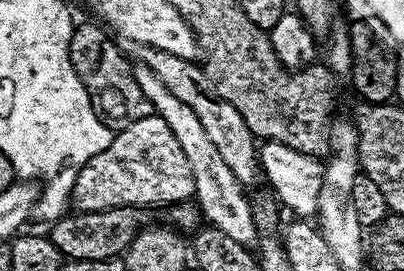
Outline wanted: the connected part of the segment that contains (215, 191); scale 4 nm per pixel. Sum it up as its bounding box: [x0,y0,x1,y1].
[132,63,258,246]

